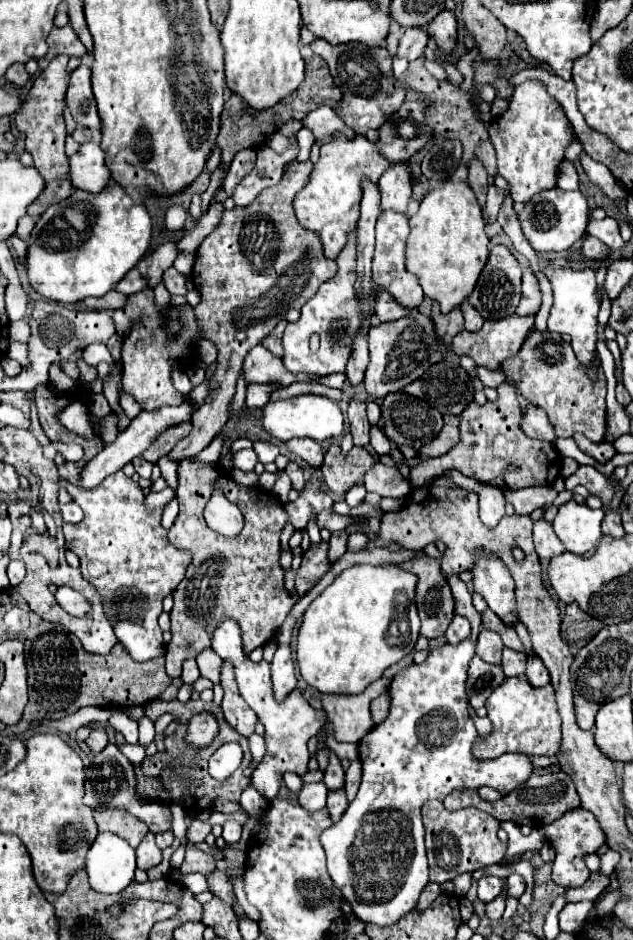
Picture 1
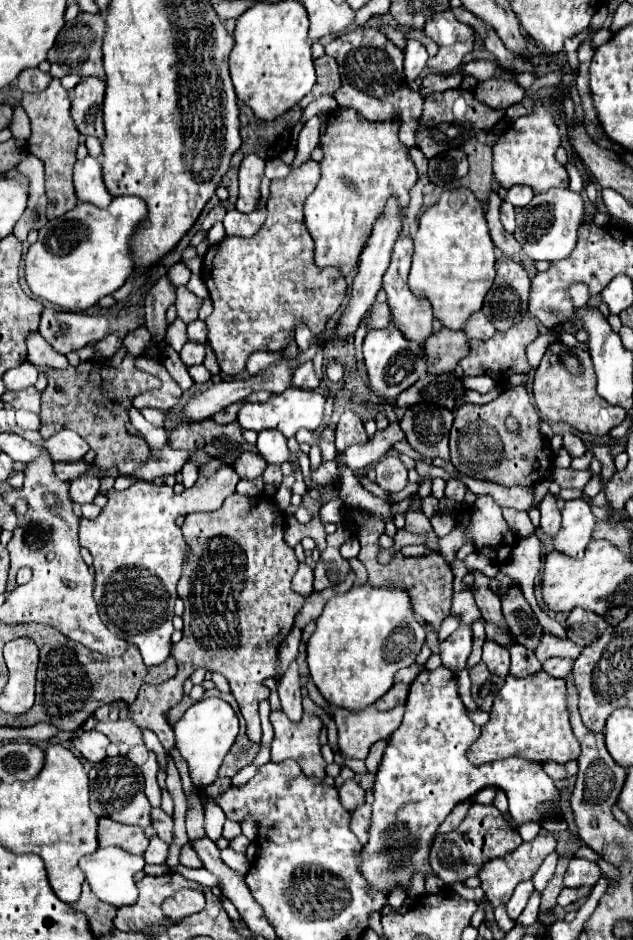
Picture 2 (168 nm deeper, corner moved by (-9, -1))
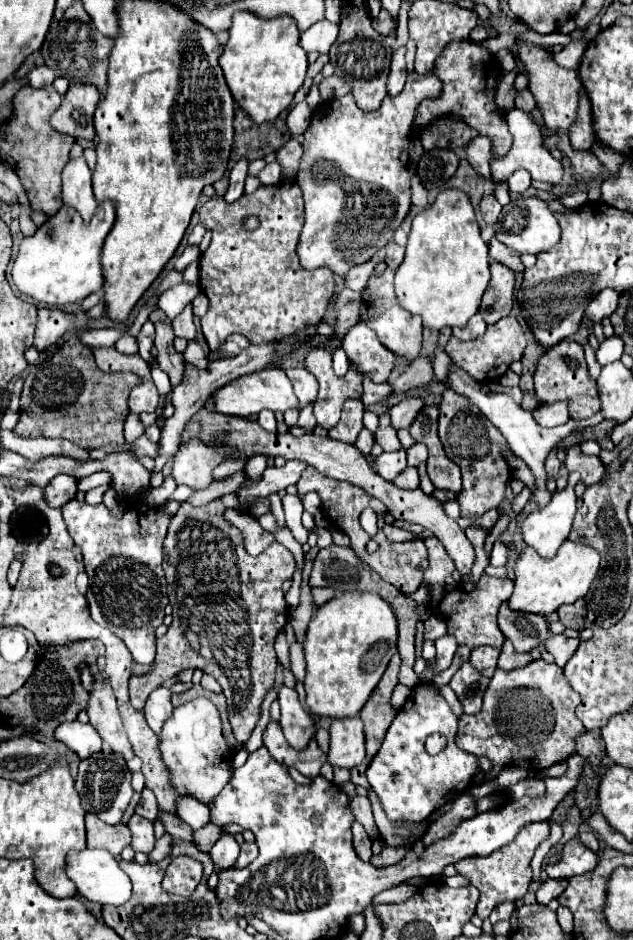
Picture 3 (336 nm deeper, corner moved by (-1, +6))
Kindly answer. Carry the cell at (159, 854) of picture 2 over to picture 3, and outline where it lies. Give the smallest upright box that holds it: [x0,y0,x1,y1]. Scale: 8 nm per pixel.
[128,815,156,855]

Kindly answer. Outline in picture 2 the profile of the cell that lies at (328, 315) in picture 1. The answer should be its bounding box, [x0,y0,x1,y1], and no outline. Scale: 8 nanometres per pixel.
[292,362,320,390]

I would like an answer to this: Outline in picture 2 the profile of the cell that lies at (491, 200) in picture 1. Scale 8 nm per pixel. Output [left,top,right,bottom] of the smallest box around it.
[506,186,532,206]

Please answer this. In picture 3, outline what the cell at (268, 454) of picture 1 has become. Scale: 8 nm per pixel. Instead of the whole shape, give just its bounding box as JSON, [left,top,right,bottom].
[258,409,276,431]

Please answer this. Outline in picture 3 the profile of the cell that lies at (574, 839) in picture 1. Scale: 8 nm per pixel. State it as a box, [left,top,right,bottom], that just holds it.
[546,838,598,879]

